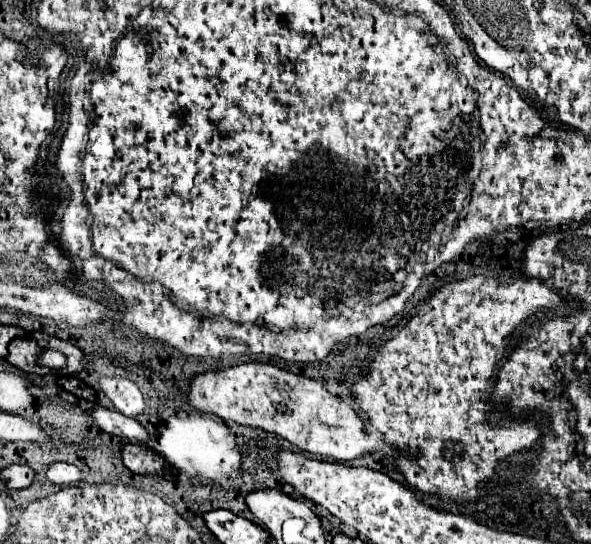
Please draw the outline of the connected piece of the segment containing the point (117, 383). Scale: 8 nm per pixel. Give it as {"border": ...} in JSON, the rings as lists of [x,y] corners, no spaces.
{"border":[[[102,378],[100,386],[104,390],[104,394],[112,400],[114,408],[120,410],[122,414],[136,418],[138,414],[144,412],[144,396],[138,390],[138,386],[130,380],[122,380],[122,378]]]}

